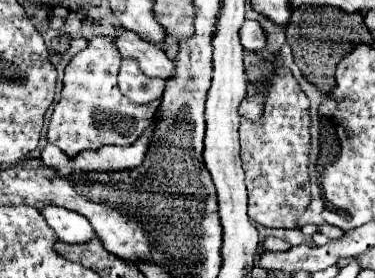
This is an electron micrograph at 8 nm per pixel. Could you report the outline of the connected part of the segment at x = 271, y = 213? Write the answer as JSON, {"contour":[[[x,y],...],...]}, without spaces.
{"contour":[[[278,67],[266,83],[266,103],[262,117],[254,121],[240,123],[240,145],[242,145],[242,167],[246,173],[248,189],[248,217],[264,227],[296,229],[298,219],[310,205],[310,175],[308,175],[308,155],[310,155],[310,101],[302,93],[292,71]]]}

